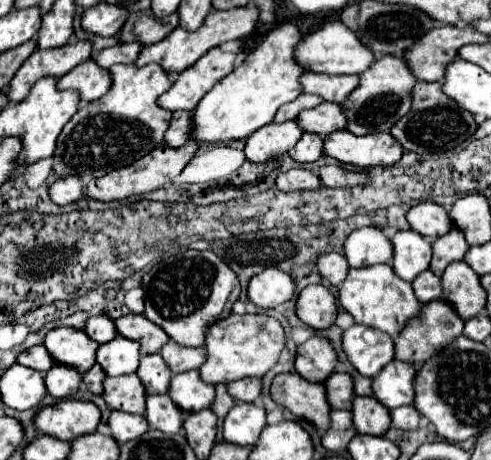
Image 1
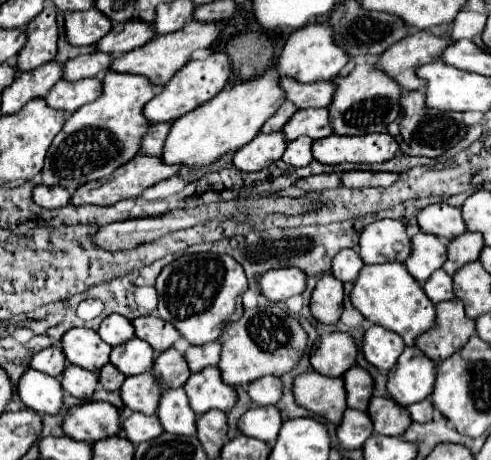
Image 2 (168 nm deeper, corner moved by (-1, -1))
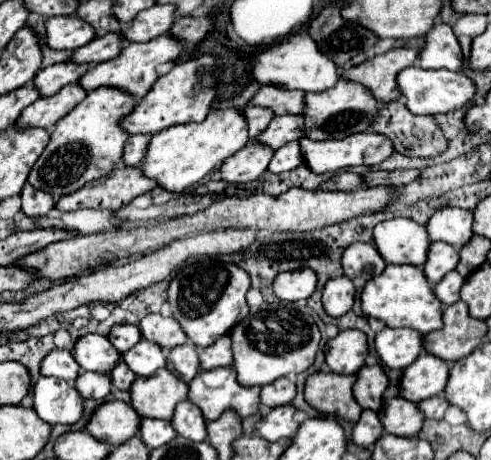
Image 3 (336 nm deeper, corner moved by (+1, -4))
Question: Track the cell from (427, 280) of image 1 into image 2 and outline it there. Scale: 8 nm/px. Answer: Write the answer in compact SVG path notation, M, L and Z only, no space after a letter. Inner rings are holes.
M436 270L424 284L426 296L438 304L444 300L452 300L454 298L454 290L452 290L452 276L448 276L444 270Z

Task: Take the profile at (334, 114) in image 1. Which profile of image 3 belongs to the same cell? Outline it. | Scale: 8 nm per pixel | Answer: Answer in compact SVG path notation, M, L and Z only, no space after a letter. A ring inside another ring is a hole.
M286 115L286 117L274 117L270 127L260 133L258 141L270 145L272 149L280 149L282 145L290 141L298 141L306 137L306 131L302 131L302 115Z

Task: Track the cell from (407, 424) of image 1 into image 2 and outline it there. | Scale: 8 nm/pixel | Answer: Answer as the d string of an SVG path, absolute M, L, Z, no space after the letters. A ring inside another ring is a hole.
M422 400L422 402L410 404L408 412L410 412L414 422L430 422L432 416L434 416L434 406L432 406L430 400Z

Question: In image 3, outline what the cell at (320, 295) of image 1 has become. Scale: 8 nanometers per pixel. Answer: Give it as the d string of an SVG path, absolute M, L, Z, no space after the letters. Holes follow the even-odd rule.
M336 277L326 283L322 291L322 307L328 317L342 317L352 309L354 303L354 285L348 277Z

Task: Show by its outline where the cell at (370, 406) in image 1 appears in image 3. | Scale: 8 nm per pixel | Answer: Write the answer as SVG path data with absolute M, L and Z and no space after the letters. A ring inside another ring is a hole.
M390 397L382 401L382 407L378 411L380 423L384 429L398 437L412 437L422 429L424 415L416 407L416 403L406 401L402 397Z

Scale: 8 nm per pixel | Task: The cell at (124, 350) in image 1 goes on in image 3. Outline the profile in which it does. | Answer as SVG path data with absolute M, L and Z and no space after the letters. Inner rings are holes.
M142 339L140 343L136 343L136 347L126 351L126 355L122 355L122 361L126 361L136 375L150 377L156 369L166 365L166 349L162 351L162 347L158 347L156 343Z

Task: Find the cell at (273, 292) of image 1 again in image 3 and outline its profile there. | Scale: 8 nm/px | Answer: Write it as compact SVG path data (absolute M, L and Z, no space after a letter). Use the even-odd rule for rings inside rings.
M310 269L282 273L282 275L276 275L272 289L280 301L308 299L316 289L316 275Z

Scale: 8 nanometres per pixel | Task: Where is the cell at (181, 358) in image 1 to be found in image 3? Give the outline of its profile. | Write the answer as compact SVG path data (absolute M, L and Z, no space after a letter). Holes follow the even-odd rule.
M220 337L214 345L200 349L200 367L202 369L216 369L232 365L232 351L230 351L230 337Z

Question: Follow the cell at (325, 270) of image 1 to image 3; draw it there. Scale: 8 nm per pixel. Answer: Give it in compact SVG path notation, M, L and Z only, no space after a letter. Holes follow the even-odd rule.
M352 243L342 255L342 269L344 275L350 279L354 277L372 279L374 275L382 273L384 267L386 263L372 243Z

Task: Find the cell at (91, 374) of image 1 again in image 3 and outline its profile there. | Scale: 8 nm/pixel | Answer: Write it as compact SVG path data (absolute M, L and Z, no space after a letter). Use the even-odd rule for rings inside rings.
M118 363L118 367L114 367L114 371L110 373L110 379L112 379L112 385L120 391L128 391L132 381L136 379L136 375L126 367L126 363Z

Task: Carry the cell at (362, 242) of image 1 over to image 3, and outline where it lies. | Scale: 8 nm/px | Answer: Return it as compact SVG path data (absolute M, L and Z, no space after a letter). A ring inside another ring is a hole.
M390 219L374 227L374 245L386 263L424 265L430 245L426 227L412 219Z

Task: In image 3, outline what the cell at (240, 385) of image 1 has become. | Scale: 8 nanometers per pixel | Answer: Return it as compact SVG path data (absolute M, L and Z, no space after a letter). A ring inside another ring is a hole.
M282 377L282 379L276 379L274 383L268 383L262 387L260 391L260 403L268 409L272 407L278 407L278 405L286 405L294 399L296 395L296 385L290 377Z

